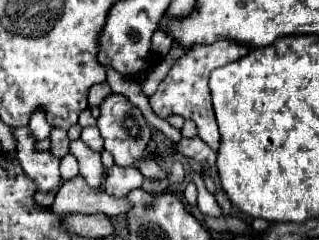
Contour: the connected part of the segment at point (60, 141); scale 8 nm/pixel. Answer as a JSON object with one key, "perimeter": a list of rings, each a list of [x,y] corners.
{"perimeter":[[[52,128],[52,132],[50,132],[50,154],[56,158],[62,158],[70,152],[68,146],[70,146],[70,140],[68,140],[66,132],[60,128]]]}

